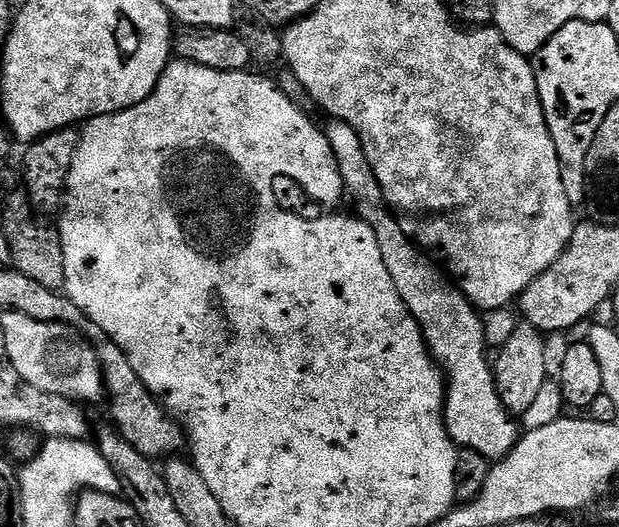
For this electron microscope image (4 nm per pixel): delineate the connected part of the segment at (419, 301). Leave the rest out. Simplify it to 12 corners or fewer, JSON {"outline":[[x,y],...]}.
{"outline":[[326,126],[355,217],[446,375],[457,447],[508,457],[484,318],[402,232],[358,132]]}

